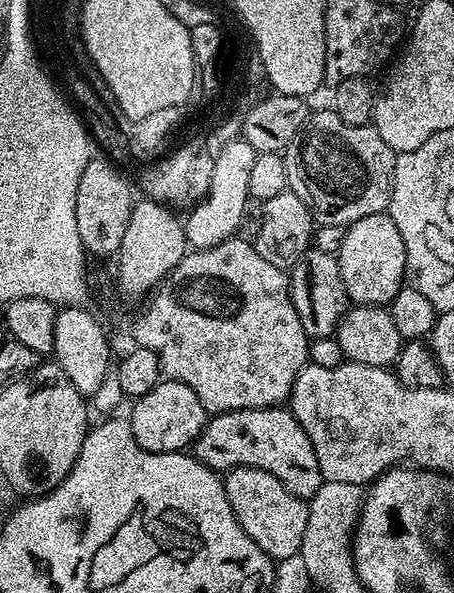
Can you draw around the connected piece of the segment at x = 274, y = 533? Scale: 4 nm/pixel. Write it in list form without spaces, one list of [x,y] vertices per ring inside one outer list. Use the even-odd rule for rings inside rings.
[[[231,468],[229,472],[225,473],[224,483],[226,497],[232,506],[232,514],[236,518],[236,522],[240,522],[244,534],[248,534],[248,538],[252,538],[252,542],[256,542],[256,546],[260,546],[260,550],[264,550],[264,554],[268,554],[270,559],[275,562],[299,555],[304,530],[307,529],[307,501],[292,494],[292,490],[288,490],[288,486],[284,486],[284,482],[280,482],[280,478],[272,478],[272,474],[255,468]]]

